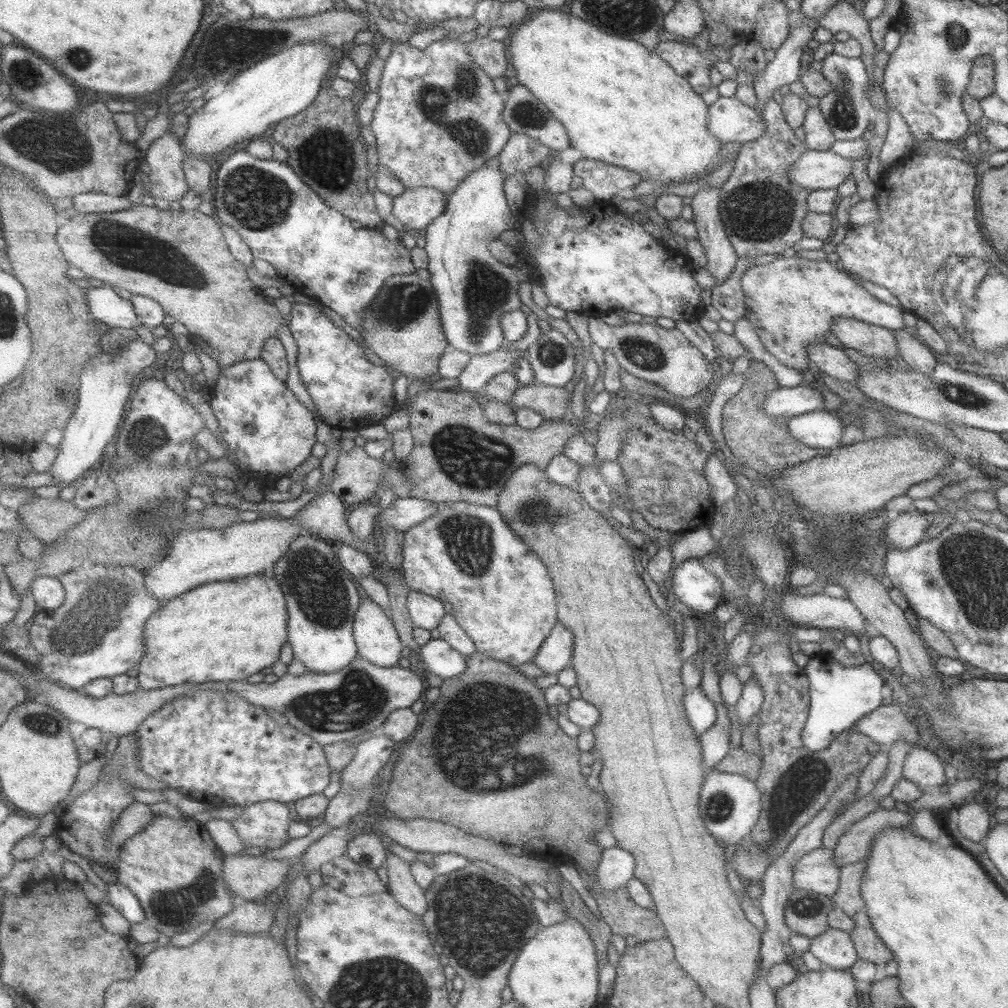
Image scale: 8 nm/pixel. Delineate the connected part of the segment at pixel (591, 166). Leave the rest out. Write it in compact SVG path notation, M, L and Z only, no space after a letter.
M581 159L576 164L576 175L583 179L584 188L594 193L597 201L610 200L622 190L636 187L641 178L636 172L601 161Z

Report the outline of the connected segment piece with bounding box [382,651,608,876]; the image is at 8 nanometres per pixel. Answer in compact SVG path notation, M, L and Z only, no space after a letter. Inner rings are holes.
M479 651L476 654L472 654L472 656L468 657L468 670L462 676L445 680L444 686L441 687L441 697L427 710L415 738L404 745L403 752L393 771L389 791L382 803L395 816L402 819L426 818L442 820L445 823L464 829L468 834L485 839L494 839L496 842L504 843L509 847L515 846L519 852L529 852L541 858L548 852L556 852L556 856L560 856L566 862L568 860L576 860L582 868L588 870L590 875L594 876L594 872L596 872L600 862L602 850L596 844L588 844L588 840L594 838L594 832L608 828L608 820L602 820L602 818L608 818L608 804L604 802L605 794L603 791L592 794L588 790L588 786L584 786L585 774L582 774L583 766L582 762L580 762L580 756L582 756L583 751L579 745L579 739L578 737L568 736L562 729L562 726L558 724L558 719L550 716L551 705L547 699L547 690L536 686L536 680L530 679L526 674L519 672L516 666L498 661ZM498 742L500 742L500 750L494 750L494 746ZM454 778L462 778L462 780L456 784Z

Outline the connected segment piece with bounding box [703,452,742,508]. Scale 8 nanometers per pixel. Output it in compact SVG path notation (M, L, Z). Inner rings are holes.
M718 452L708 457L703 475L708 479L710 500L715 508L726 506L728 501L736 498L738 492L742 492L725 469L725 460Z

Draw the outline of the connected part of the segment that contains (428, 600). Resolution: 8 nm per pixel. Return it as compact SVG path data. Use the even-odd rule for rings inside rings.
M413 590L409 598L409 610L415 625L437 632L447 616L446 605L435 596Z

